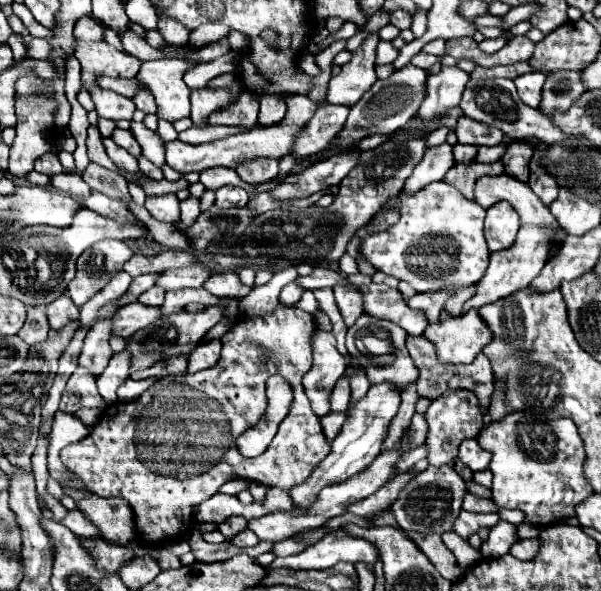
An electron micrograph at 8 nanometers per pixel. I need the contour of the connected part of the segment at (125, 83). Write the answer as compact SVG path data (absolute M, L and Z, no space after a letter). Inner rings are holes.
M98 78L98 84L102 88L108 88L108 90L114 90L126 98L134 98L134 94L138 94L140 88L144 88L142 82L138 82L136 78L134 80L122 80L122 78Z

